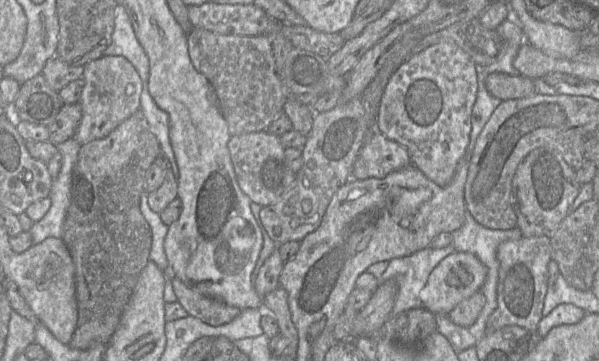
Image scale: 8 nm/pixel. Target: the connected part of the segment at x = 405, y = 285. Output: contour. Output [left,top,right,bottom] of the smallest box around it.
[381,245,455,316]

